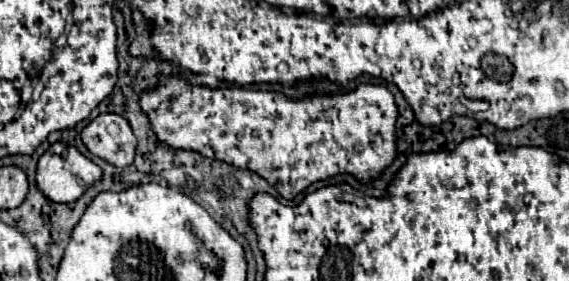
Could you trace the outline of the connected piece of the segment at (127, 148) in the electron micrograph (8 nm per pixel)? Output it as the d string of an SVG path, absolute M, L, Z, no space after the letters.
M99 114L83 132L87 150L113 166L129 166L135 158L137 140L125 118L117 114Z

